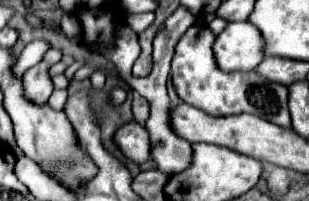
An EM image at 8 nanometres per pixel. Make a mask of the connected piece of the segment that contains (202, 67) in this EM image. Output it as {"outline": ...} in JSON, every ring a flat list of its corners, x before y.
{"outline":[[194,23,176,43,170,79,176,89,176,95,198,109,212,109,210,115,228,115,228,109,262,109,262,111,244,111,260,115,280,127,290,127,288,113,288,87,280,83,270,83,256,71,234,71,226,73,216,65,212,45,216,35,208,27,208,23]]}

